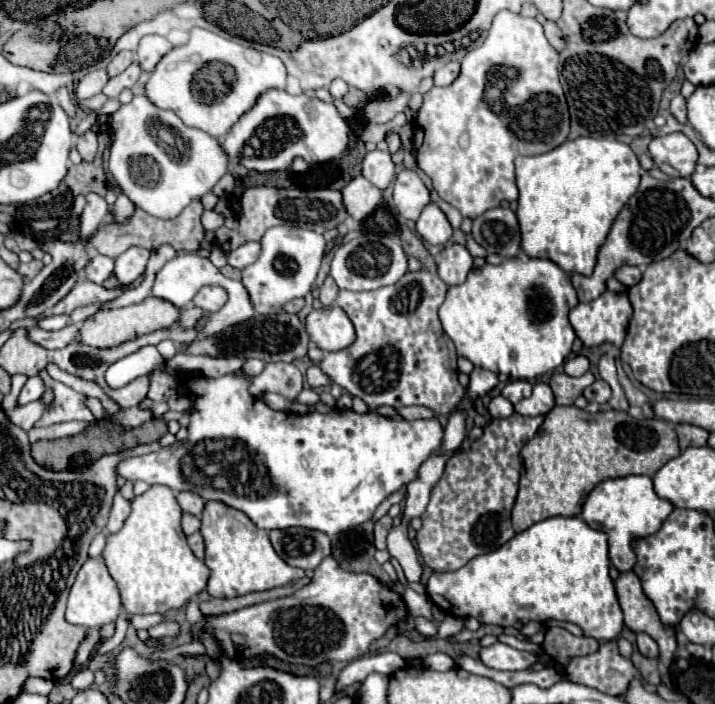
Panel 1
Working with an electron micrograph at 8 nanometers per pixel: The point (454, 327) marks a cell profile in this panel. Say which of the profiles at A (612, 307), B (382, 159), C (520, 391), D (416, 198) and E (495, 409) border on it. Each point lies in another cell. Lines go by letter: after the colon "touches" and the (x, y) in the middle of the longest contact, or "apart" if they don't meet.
A: touches (570, 322)
B: apart
C: touches (522, 378)
D: apart
E: apart

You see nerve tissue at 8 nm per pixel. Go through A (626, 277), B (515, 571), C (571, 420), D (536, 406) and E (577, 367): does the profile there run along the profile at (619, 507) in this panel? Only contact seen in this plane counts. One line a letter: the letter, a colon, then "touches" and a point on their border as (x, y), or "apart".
A: apart
B: touches (603, 532)
C: touches (611, 478)
D: apart
E: apart

